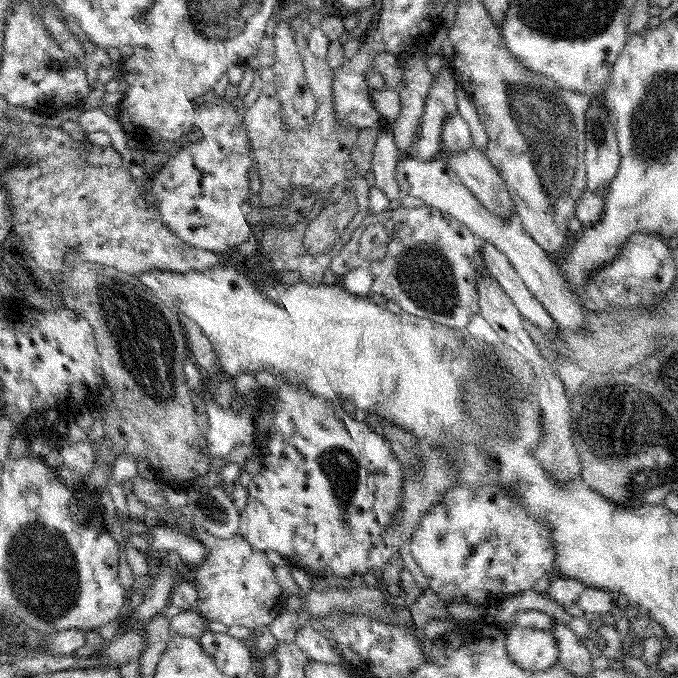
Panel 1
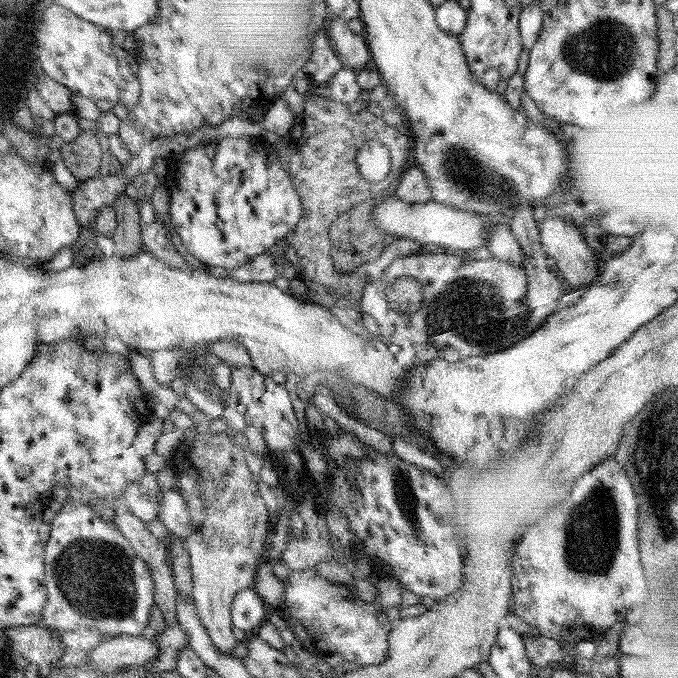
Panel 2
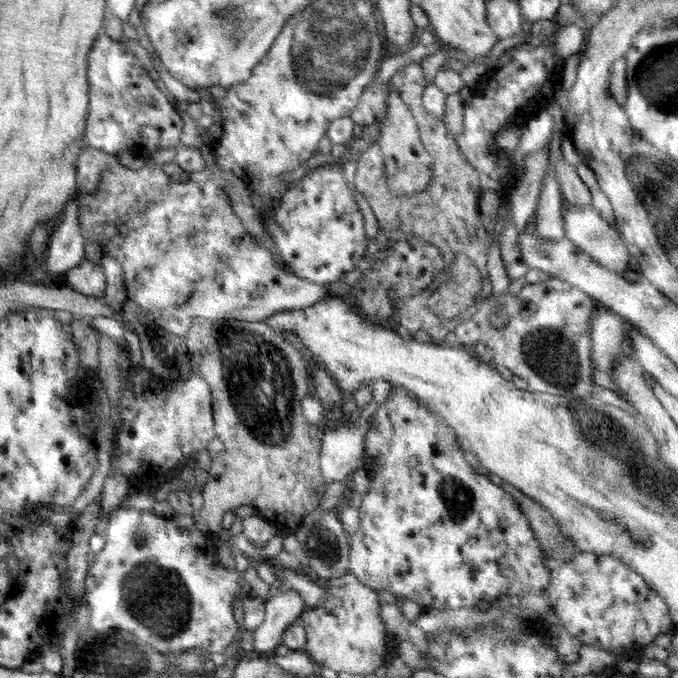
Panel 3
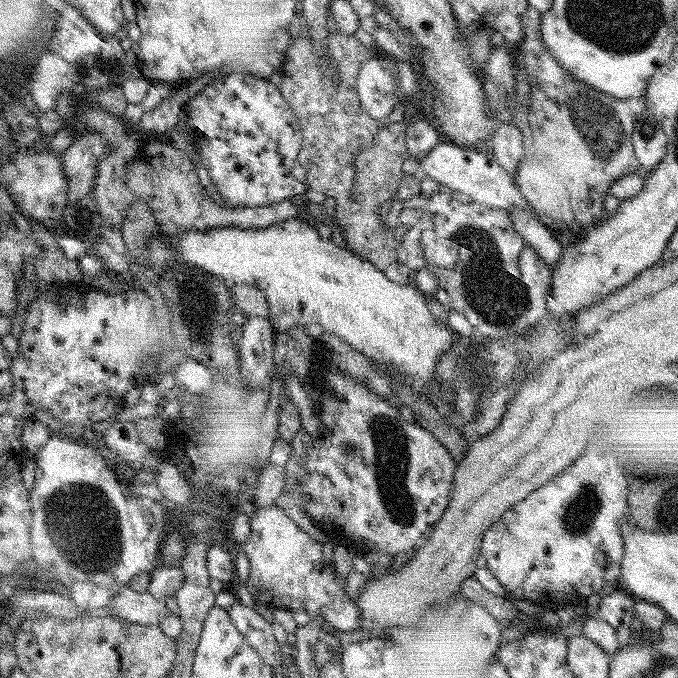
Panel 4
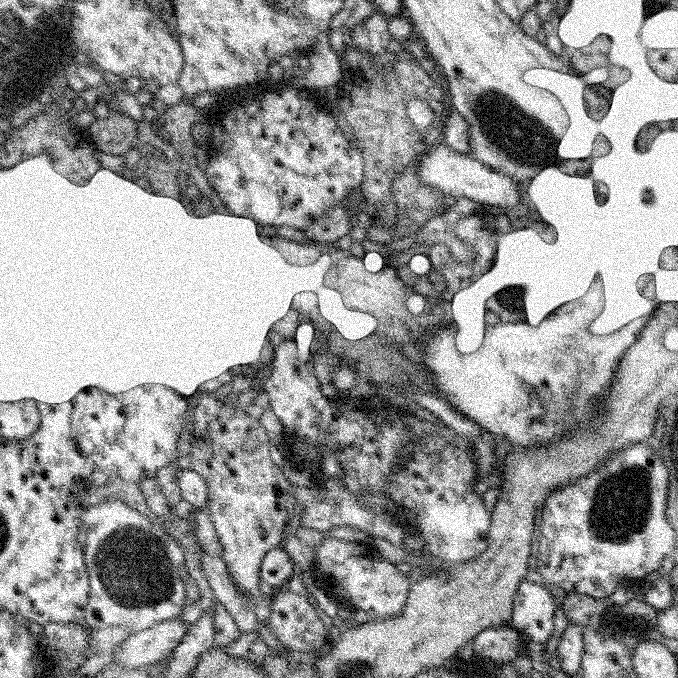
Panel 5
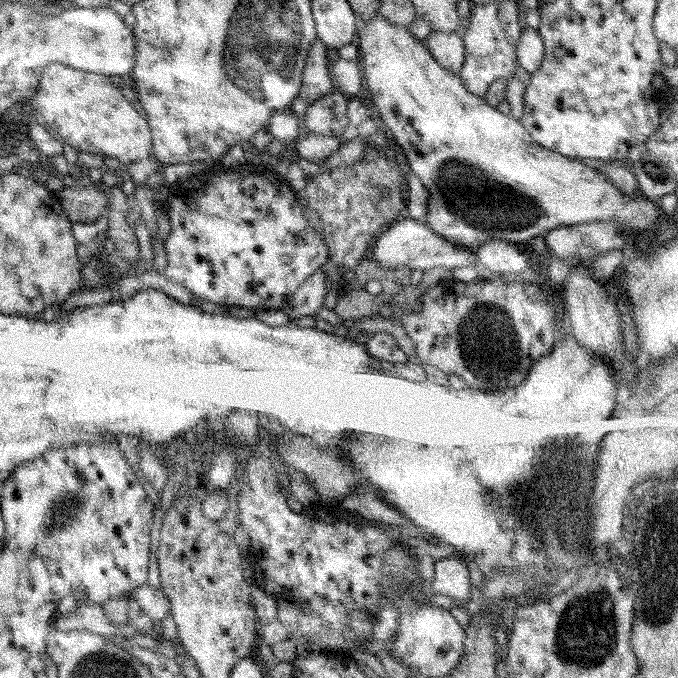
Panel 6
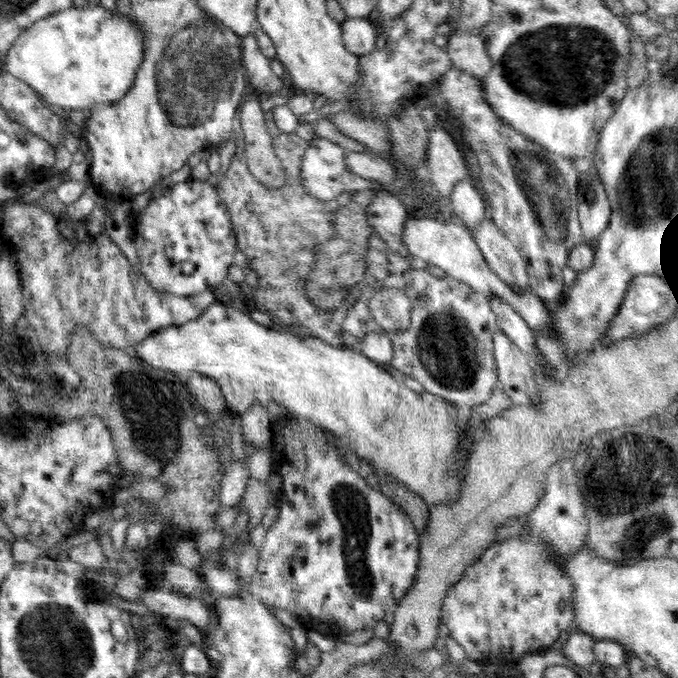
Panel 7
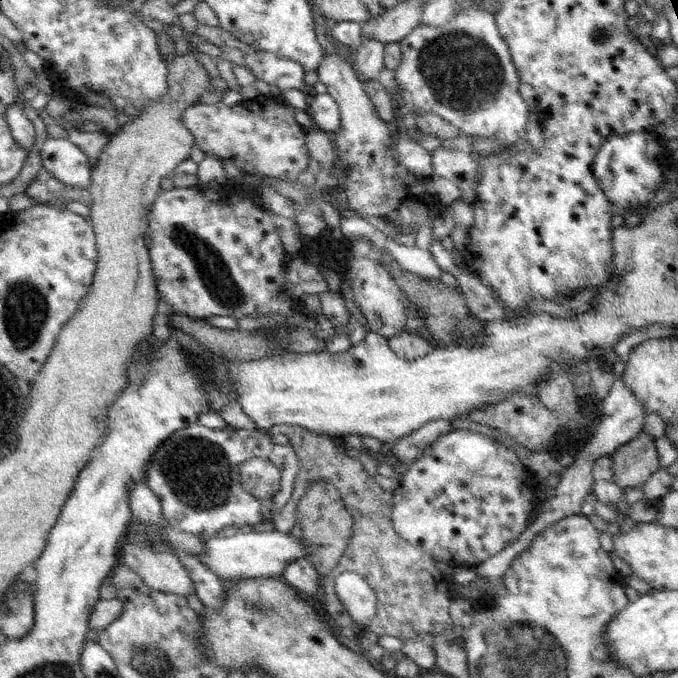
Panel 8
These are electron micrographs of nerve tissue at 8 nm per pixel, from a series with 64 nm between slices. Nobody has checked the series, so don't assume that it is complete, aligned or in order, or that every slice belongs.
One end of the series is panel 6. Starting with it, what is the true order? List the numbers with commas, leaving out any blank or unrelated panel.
6, 5, 2, 8, 4, 7, 1, 3

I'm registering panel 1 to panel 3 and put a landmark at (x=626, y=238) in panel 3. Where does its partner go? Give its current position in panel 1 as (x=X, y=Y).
(x=502, y=173)

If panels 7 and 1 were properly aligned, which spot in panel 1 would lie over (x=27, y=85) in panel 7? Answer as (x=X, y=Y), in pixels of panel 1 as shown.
(x=62, y=10)

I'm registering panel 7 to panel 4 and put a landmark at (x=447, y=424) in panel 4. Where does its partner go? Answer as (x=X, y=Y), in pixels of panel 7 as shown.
(x=404, y=488)

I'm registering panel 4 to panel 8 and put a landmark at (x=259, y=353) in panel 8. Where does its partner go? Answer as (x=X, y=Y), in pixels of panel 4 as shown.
(x=385, y=365)

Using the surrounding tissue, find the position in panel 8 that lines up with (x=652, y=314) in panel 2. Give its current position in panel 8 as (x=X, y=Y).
(x=63, y=514)

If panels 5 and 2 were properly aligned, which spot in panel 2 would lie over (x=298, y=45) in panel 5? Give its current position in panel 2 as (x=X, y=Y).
(x=258, y=89)

